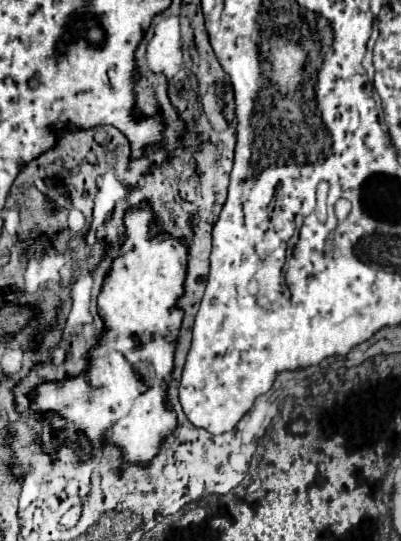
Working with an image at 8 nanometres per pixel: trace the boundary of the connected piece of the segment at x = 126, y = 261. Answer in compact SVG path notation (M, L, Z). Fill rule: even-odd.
M143 206L137 212L125 214L127 240L121 248L121 258L113 264L113 274L105 278L97 300L99 314L105 318L109 332L101 346L91 354L93 362L87 378L65 380L59 384L43 384L31 396L31 406L45 412L57 410L85 434L77 440L87 450L103 442L123 448L127 462L149 464L159 452L159 444L175 430L175 412L165 410L165 382L173 370L175 338L181 326L183 312L175 308L183 292L185 278L185 246L169 236L149 238L151 210ZM131 334L141 336L141 346L131 340Z

